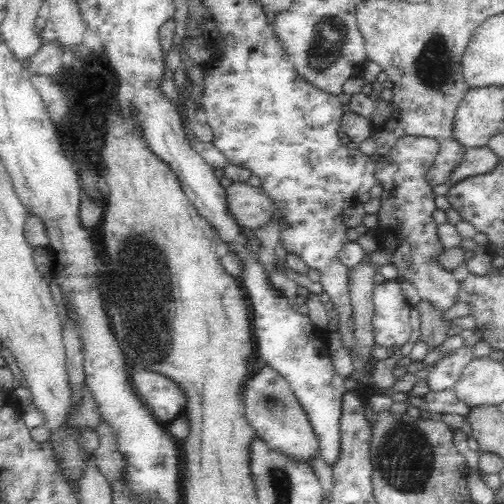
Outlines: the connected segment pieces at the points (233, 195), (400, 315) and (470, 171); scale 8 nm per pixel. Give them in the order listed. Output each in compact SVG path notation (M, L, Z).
M233 181L223 189L225 212L237 226L255 230L274 219L271 202L260 187Z
M396 280L374 284L374 334L378 346L402 346L412 334L409 311L412 308Z
M486 145L481 147L468 148L463 152L462 160L454 166L448 178L444 182L435 184L434 191L437 195L447 195L452 186L456 187L459 182L490 172L499 156L490 150Z

